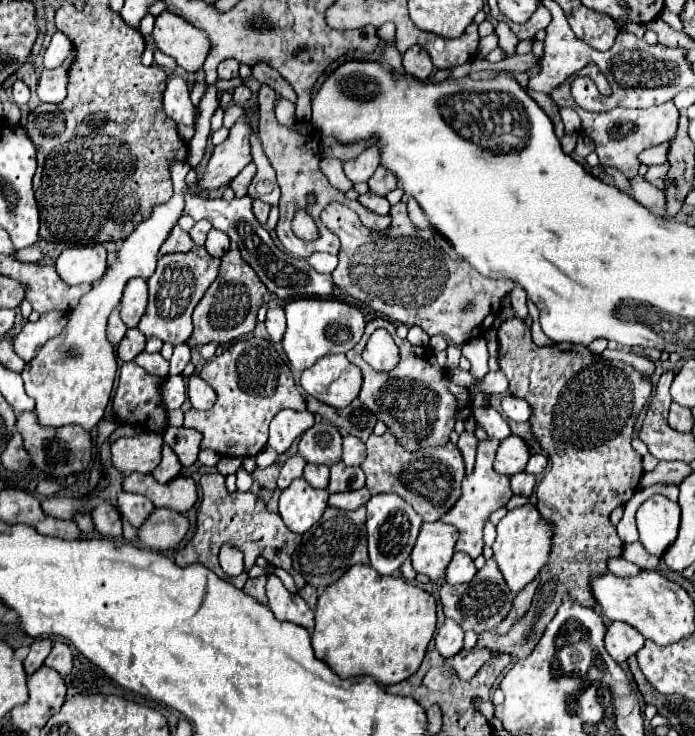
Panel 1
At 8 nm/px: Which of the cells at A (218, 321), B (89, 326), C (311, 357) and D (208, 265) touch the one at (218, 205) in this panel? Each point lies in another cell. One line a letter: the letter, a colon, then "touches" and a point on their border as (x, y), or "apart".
A: touches (254, 271)
B: touches (184, 204)
C: touches (312, 297)
D: apart

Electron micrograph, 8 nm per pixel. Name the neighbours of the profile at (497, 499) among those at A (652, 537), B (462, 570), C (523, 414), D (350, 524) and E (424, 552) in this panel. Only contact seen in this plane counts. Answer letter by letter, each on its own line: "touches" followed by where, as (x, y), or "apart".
A: apart
B: touches (466, 553)
C: apart
D: apart
E: touches (455, 528)

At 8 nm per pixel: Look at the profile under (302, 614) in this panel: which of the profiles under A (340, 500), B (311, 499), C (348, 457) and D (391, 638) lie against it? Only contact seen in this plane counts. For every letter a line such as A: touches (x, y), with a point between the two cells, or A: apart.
A: apart
B: apart
C: apart
D: touches (314, 621)

